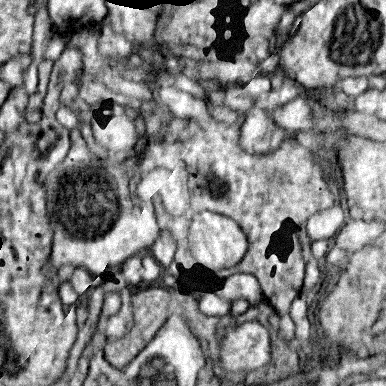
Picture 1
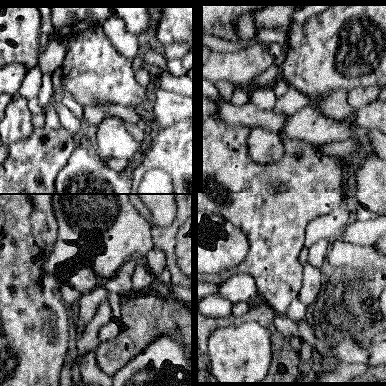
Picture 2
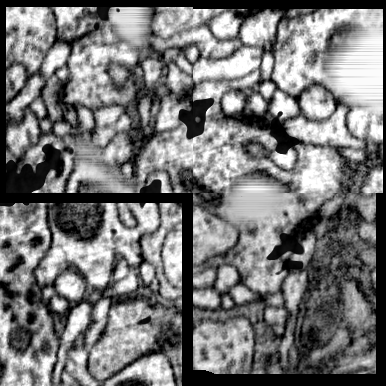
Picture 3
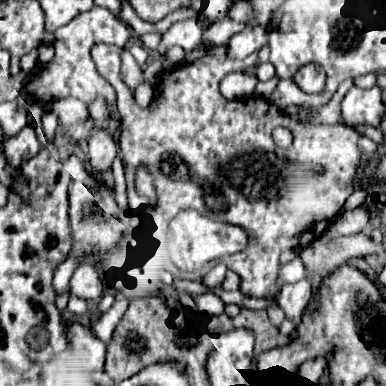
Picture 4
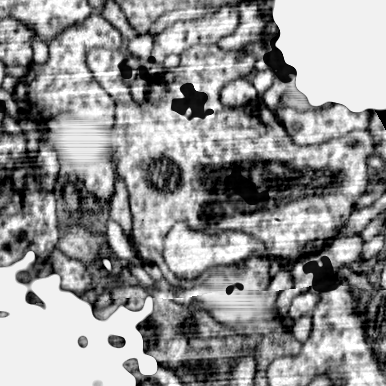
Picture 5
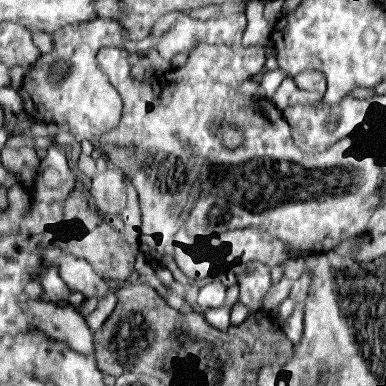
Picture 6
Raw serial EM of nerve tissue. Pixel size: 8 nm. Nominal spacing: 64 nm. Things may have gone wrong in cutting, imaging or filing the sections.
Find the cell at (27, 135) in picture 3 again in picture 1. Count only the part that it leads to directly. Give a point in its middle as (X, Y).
(11, 116)

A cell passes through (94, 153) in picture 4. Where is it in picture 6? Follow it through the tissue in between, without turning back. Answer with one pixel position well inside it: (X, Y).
(109, 189)

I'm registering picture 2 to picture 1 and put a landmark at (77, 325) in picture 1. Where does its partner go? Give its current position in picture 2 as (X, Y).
(69, 332)

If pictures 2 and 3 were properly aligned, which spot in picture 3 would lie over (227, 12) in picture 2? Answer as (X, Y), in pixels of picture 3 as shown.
(214, 15)

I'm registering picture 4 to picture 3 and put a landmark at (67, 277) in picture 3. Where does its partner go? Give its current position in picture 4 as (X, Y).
(85, 276)

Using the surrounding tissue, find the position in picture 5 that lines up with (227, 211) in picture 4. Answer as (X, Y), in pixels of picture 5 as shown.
(225, 220)

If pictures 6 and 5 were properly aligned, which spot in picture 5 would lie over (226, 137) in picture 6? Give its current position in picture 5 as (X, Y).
(218, 138)

